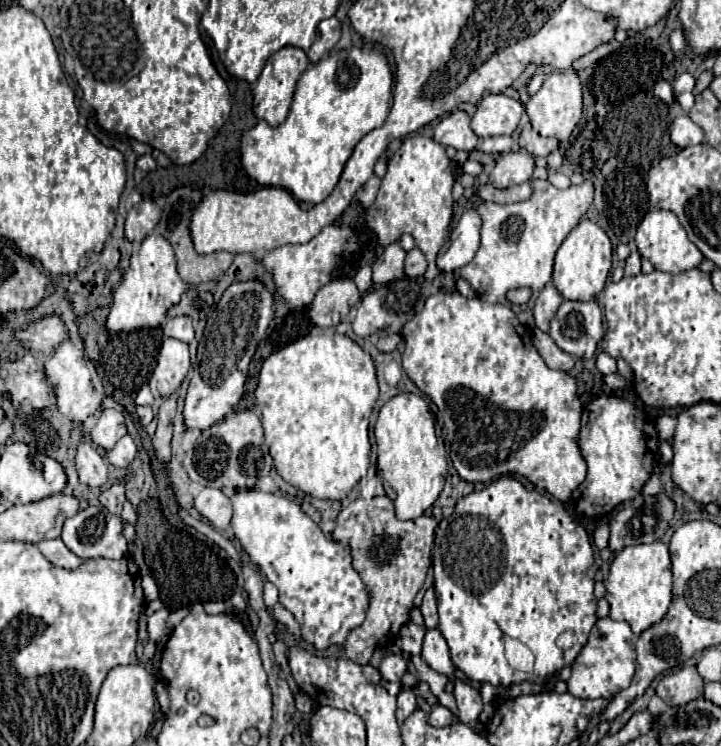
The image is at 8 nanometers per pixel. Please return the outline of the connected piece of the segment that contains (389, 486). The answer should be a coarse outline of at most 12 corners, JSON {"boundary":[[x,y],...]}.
{"boundary":[[423,397],[389,399],[377,475],[399,519],[443,491],[447,459]]}

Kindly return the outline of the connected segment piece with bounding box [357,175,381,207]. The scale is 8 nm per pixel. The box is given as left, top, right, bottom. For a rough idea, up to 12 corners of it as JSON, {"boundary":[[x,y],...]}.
{"boundary":[[373,175],[359,191],[363,207],[373,203],[381,179]]}

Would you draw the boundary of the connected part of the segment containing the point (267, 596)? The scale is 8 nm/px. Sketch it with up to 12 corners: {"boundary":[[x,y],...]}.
{"boundary":[[265,581],[263,601],[274,620],[273,607],[277,605],[277,587]]}

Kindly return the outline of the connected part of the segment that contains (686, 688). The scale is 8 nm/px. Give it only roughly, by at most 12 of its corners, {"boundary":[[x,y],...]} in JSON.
{"boundary":[[695,667],[665,675],[655,693],[667,705],[685,705],[701,695]]}

